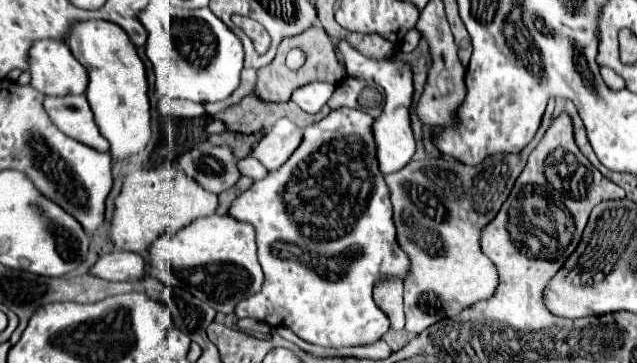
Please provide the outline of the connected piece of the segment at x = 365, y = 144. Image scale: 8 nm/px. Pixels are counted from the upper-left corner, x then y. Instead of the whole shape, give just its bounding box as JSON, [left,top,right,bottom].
[229,107,411,347]

